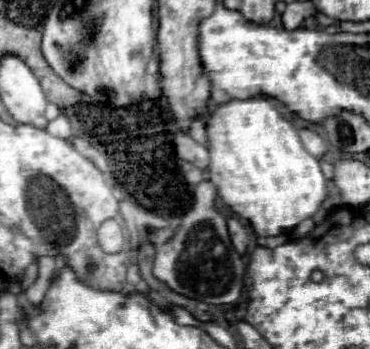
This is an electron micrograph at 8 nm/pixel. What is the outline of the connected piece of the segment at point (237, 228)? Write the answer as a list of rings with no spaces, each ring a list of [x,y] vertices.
[[[229,220],[227,226],[229,226],[229,234],[231,234],[233,246],[237,248],[239,254],[245,254],[247,252],[247,242],[249,242],[249,236],[247,236],[245,226],[239,220]]]

